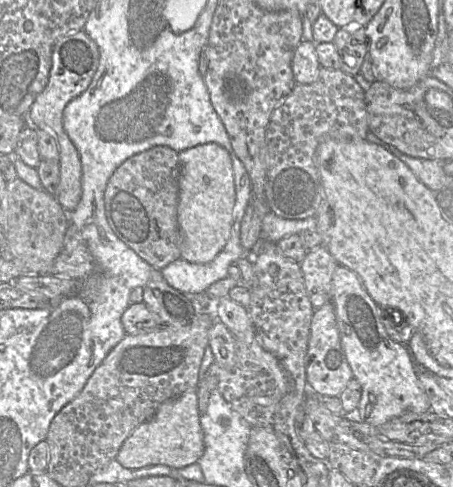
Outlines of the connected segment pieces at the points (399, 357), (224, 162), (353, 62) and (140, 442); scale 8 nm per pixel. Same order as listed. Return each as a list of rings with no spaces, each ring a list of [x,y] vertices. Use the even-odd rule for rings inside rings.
[[[338,265],[333,275],[333,297],[341,345],[353,378],[361,387],[361,399],[352,417],[382,425],[404,413],[426,413],[430,403],[417,377],[417,365],[404,344],[392,340],[382,323],[380,306],[371,298],[358,275]]]
[[[210,142],[179,152],[179,161],[178,222],[182,233],[181,256],[191,263],[210,263],[226,246],[234,224],[236,190],[232,160],[224,147]]]
[[[351,26],[340,28],[333,43],[341,58],[341,70],[352,76],[360,73],[361,66],[368,55],[368,37],[365,27]]]
[[[197,389],[163,402],[148,421],[140,424],[123,442],[115,459],[128,469],[165,465],[181,469],[198,463],[204,453]]]

